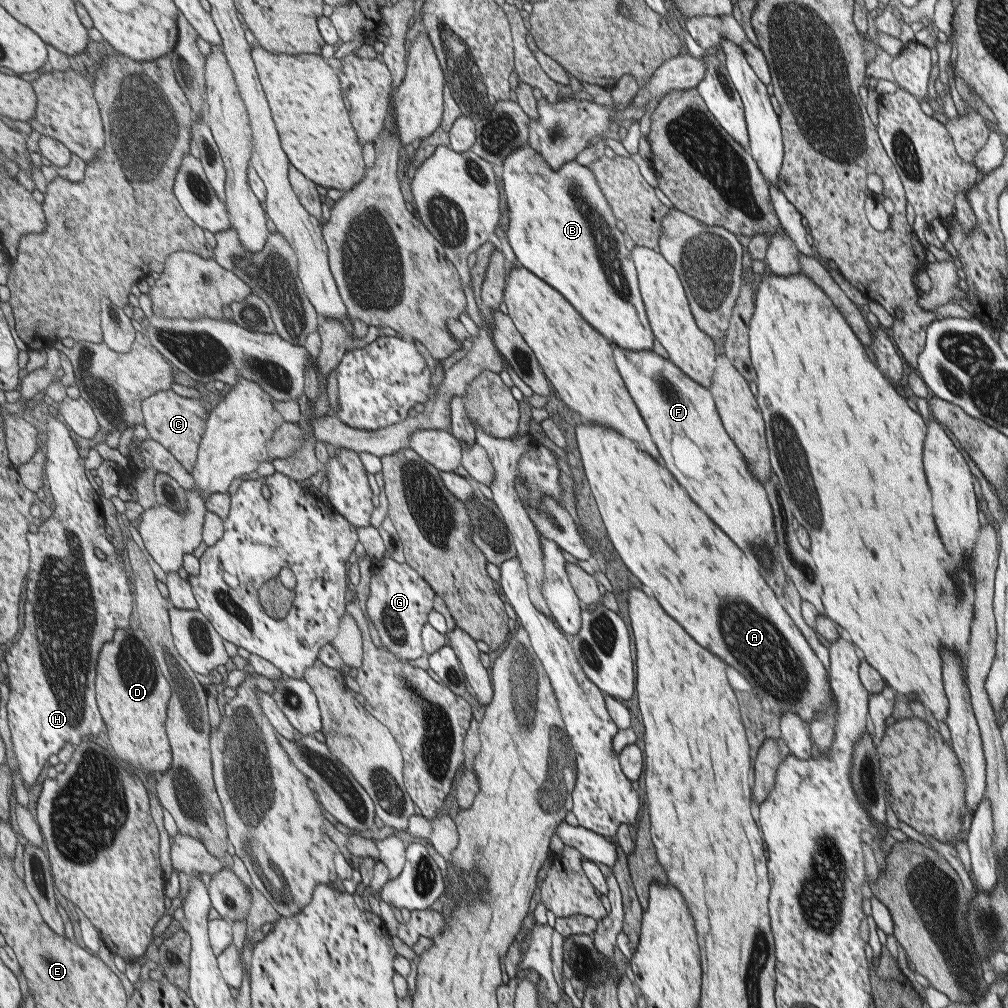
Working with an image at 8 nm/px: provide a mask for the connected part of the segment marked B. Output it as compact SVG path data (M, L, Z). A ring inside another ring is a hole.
M524 146L517 149L503 164L502 180L504 182L504 193L506 194L507 204L509 209L510 224L507 226L506 236L510 246L513 248L517 256L517 263L527 266L531 272L539 275L545 282L554 286L565 298L571 298L571 304L587 318L587 322L591 322L591 326L595 326L595 330L599 330L599 334L603 334L605 338L611 338L611 342L615 342L619 348L625 350L651 350L653 346L653 334L649 330L647 318L645 318L646 310L643 306L641 290L637 290L637 267L631 258L631 251L625 247L625 236L619 224L617 216L612 213L611 207L604 197L598 180L594 177L591 167L579 164L576 161L569 161L564 164L559 170L555 170L547 159L539 154L531 146Z

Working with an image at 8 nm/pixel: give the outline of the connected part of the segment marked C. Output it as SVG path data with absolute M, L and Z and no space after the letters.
M173 390L159 392L143 401L145 425L150 438L166 446L190 473L197 465L199 448L210 417L210 411L205 410L203 404L204 400L201 398L183 397Z

